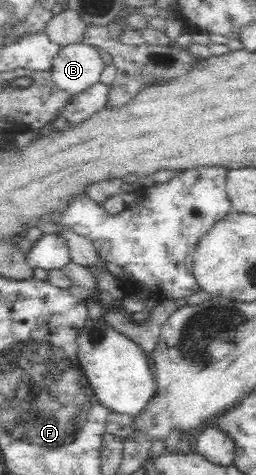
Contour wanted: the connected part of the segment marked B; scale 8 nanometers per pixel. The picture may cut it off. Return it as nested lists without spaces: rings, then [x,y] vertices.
[[[67,44],[53,59],[49,77],[55,87],[72,97],[99,81],[105,66],[94,46]]]

